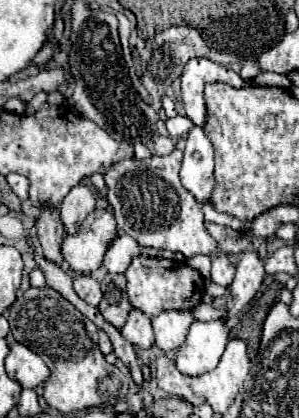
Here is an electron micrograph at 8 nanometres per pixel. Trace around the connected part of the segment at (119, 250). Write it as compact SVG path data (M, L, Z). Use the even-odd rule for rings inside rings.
M119 232L119 236L111 242L103 266L111 272L111 274L123 274L127 270L127 264L135 258L135 256L155 256L155 258L175 258L173 252L169 250L155 250L155 248L143 248L139 246L135 240L131 240L131 236L127 236L125 232Z

